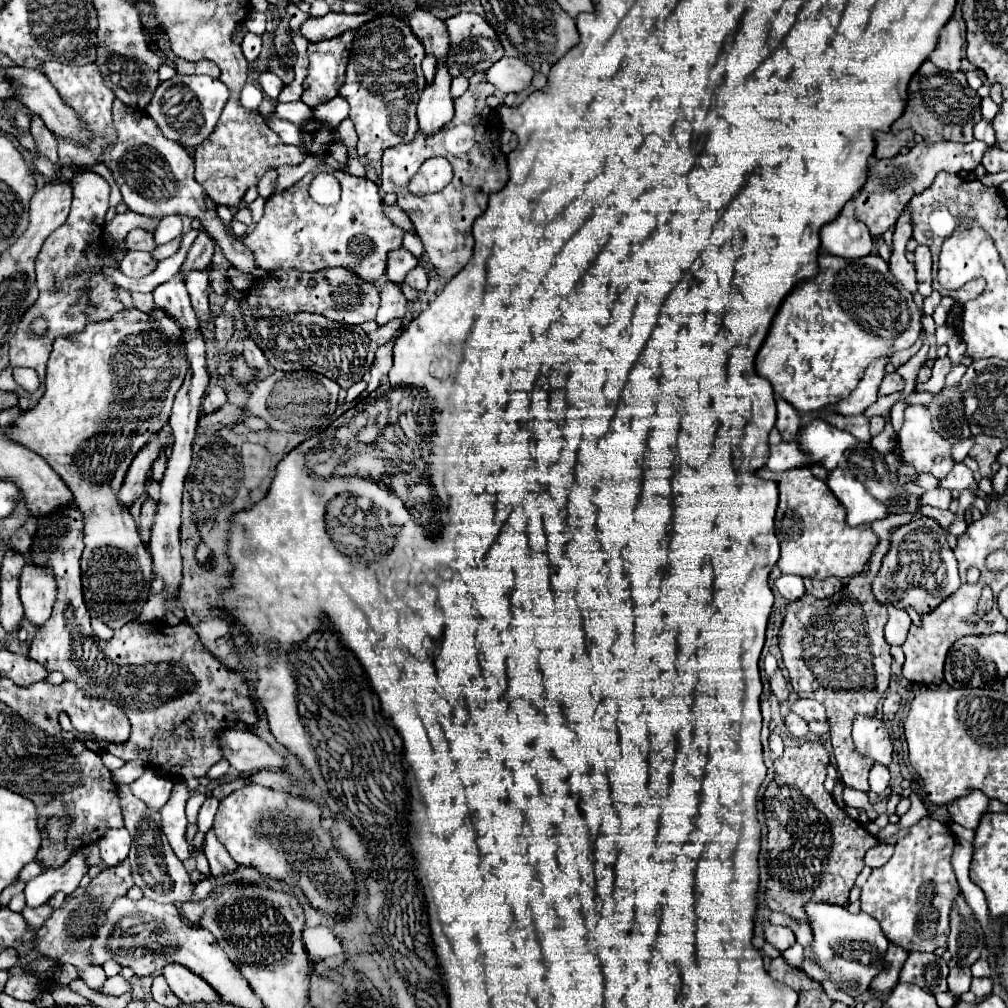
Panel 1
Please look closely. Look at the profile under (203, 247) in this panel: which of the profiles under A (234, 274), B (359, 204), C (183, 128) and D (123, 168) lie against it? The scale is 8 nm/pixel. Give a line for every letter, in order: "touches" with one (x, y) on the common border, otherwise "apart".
A: apart
B: apart
C: apart
D: touches (210, 235)

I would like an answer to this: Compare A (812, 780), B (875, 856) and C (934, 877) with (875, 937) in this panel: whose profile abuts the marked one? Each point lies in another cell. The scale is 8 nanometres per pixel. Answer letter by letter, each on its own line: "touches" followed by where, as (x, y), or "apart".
A: touches (820, 902)
B: apart
C: touches (879, 924)

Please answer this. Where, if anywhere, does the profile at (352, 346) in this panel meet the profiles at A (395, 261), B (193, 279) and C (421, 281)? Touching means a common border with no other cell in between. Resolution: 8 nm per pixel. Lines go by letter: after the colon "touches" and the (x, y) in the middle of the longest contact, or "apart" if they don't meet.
A: apart
B: touches (209, 276)
C: apart

